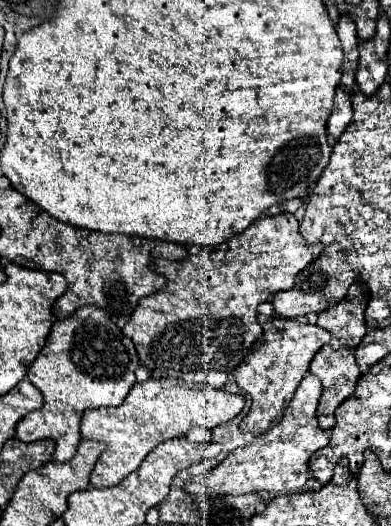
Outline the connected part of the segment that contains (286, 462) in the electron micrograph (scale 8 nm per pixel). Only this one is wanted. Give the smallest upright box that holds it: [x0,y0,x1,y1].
[186,375,330,495]

